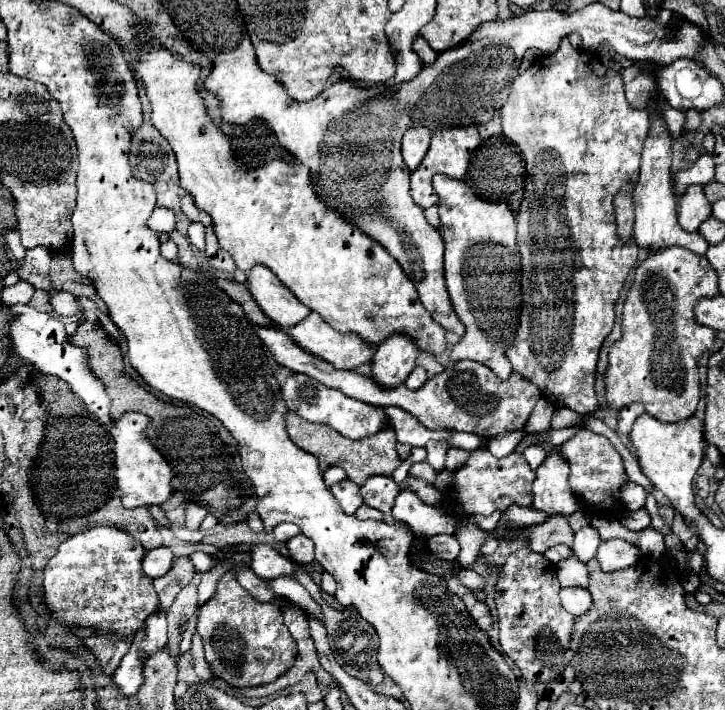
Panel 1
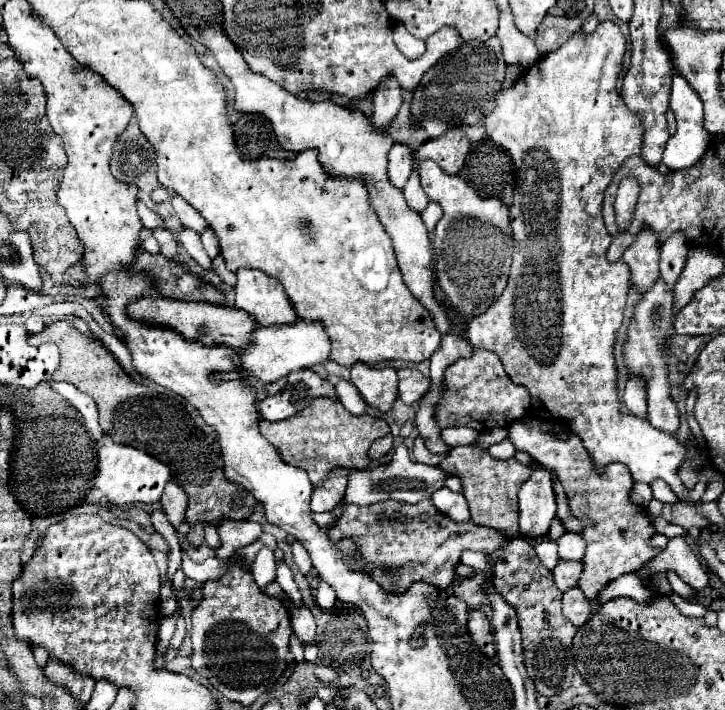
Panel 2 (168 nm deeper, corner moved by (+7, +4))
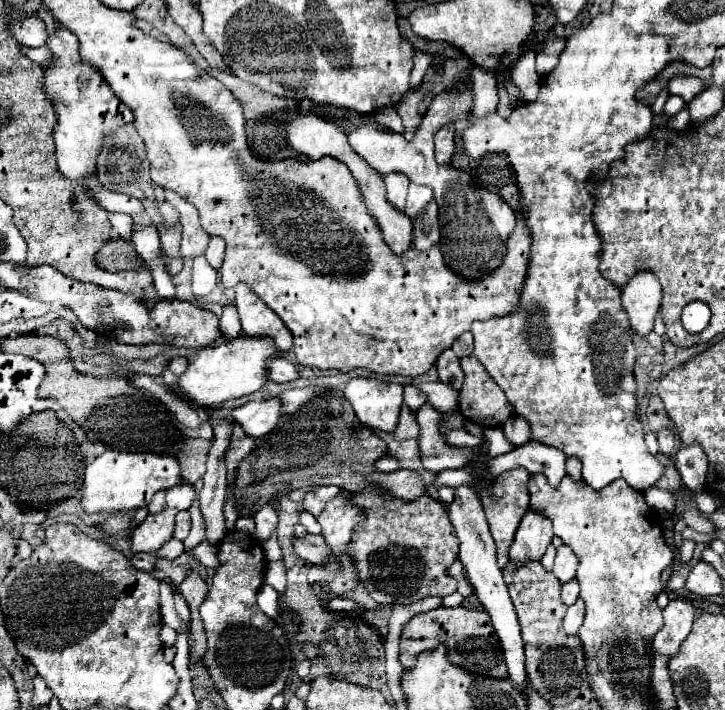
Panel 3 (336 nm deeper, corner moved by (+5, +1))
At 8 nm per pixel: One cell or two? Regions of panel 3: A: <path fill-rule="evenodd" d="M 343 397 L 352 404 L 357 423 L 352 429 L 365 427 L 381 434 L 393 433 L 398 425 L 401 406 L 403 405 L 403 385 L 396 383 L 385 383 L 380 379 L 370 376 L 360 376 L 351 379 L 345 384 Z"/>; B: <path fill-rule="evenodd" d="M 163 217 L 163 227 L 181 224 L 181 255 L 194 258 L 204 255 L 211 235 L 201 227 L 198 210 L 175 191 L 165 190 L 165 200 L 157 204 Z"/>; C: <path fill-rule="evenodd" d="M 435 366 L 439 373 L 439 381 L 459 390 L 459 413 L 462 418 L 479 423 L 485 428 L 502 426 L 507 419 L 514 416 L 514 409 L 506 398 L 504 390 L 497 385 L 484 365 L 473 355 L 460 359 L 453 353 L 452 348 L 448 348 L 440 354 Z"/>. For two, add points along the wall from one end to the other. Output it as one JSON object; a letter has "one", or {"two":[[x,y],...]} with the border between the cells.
{"A":"one","B":{"two":[[165,200],[178,212],[179,223]]},"C":{"two":[[461,359],[459,363],[463,373],[463,380],[459,389]]}}

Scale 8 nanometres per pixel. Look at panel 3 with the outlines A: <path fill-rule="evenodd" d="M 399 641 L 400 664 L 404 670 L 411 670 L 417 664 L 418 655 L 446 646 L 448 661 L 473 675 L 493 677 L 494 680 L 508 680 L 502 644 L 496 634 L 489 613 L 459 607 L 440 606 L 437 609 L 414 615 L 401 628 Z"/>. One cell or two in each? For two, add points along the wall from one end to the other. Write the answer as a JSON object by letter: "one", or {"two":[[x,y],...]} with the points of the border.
{"A":"one"}

